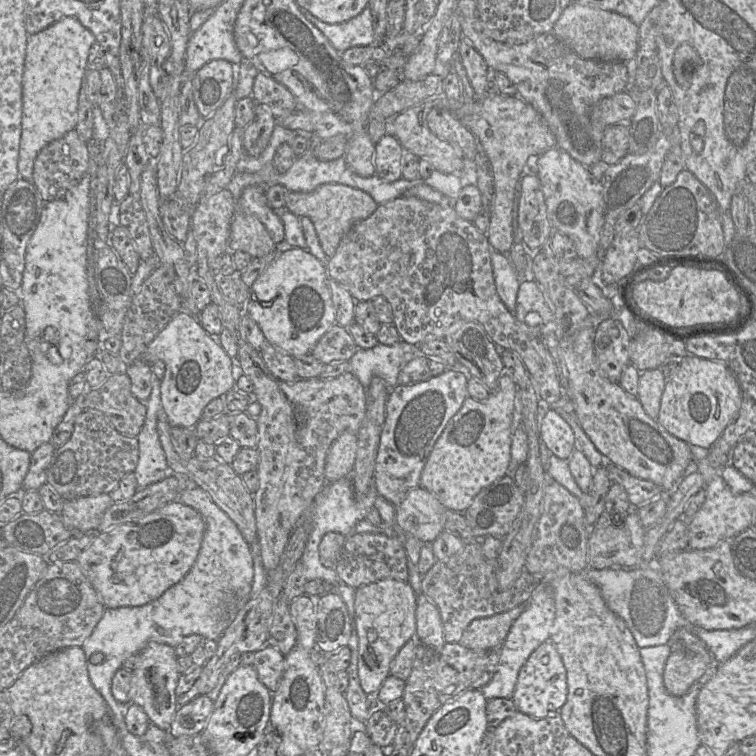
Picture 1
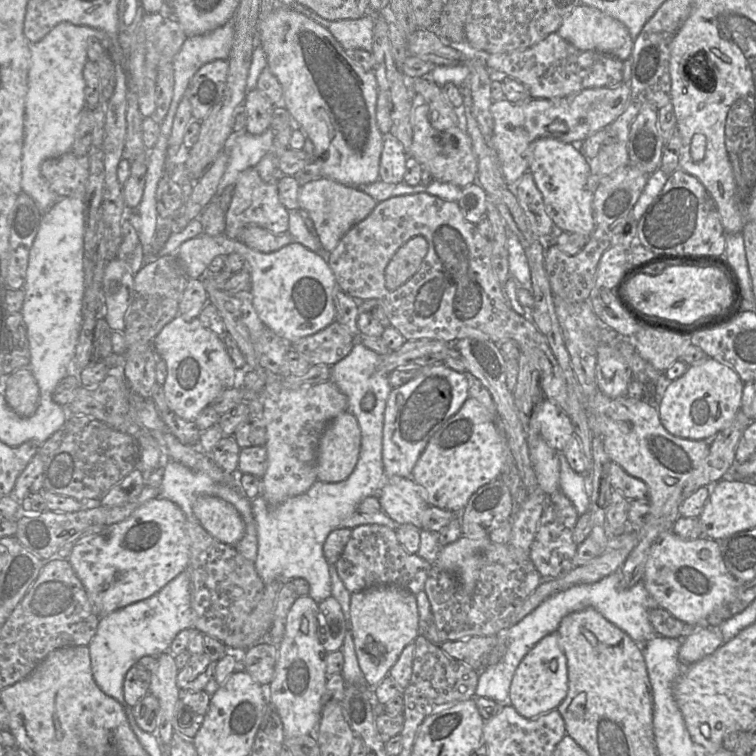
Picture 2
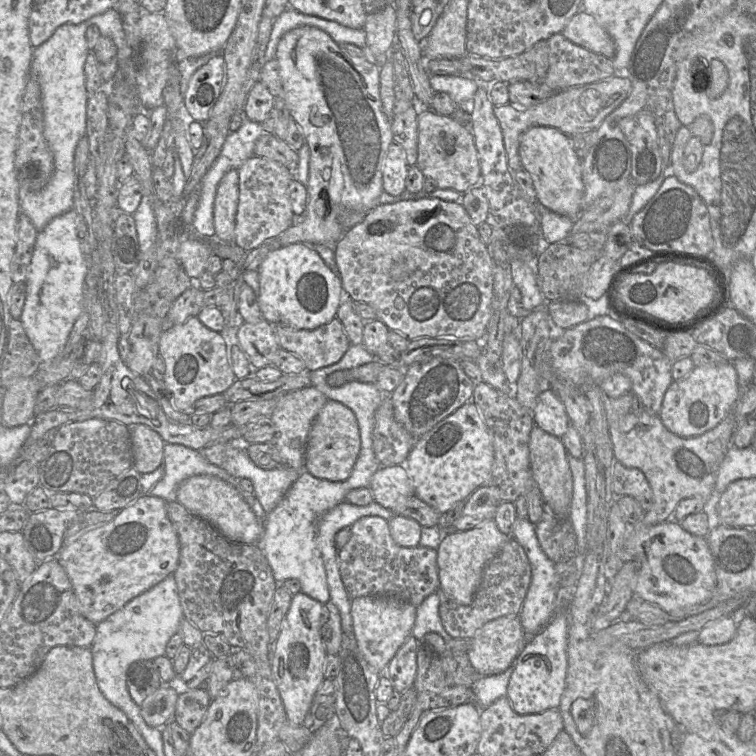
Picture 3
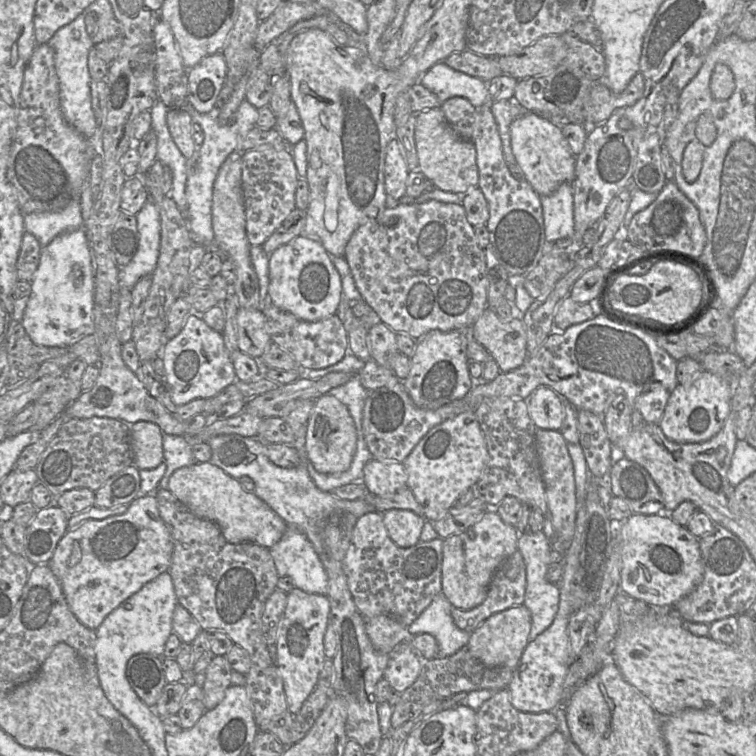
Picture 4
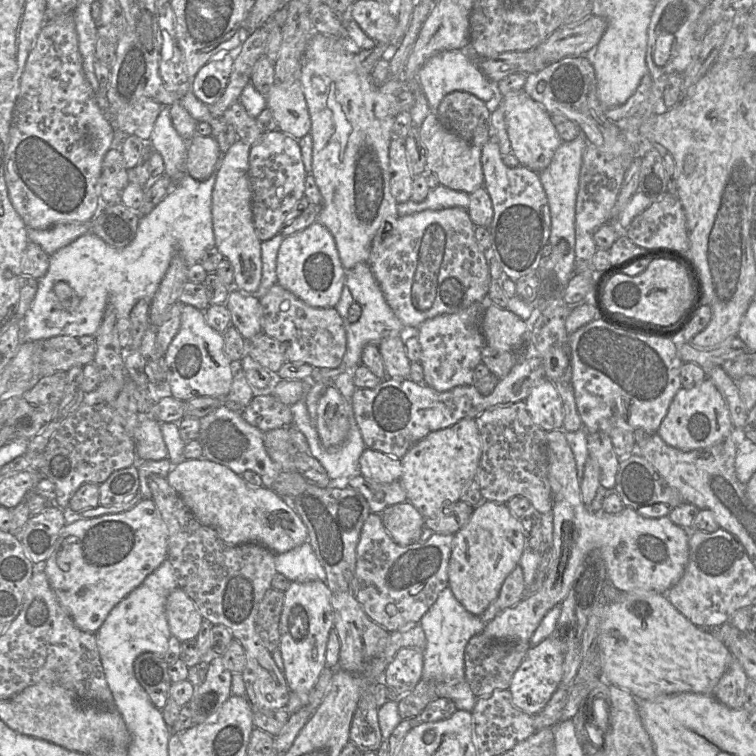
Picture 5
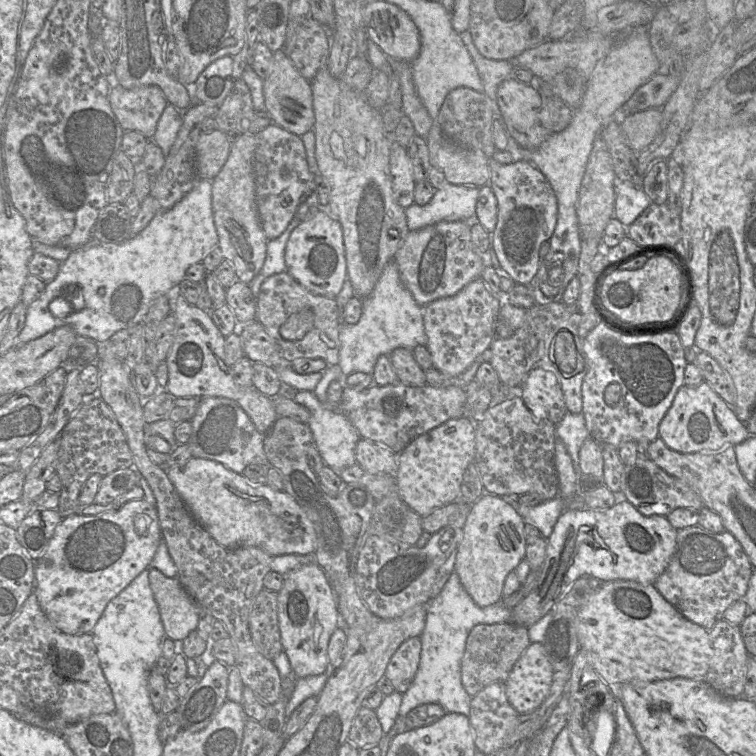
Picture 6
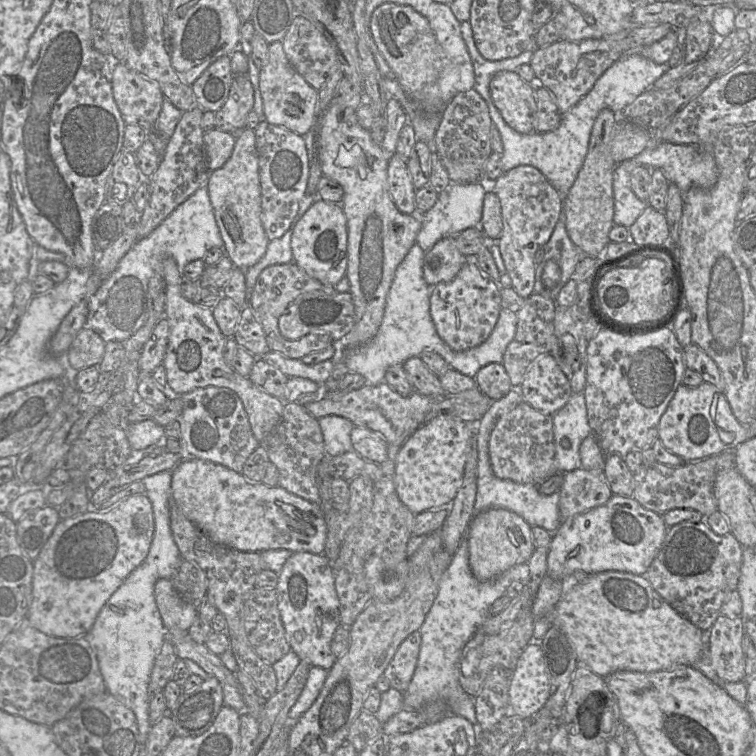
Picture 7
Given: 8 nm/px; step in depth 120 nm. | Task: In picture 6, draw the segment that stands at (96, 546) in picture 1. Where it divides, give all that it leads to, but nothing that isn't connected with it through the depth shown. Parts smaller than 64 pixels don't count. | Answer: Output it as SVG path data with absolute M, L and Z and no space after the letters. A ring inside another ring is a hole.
M145 499L132 500L97 515L78 513L63 518L44 555L35 561L34 593L42 611L56 628L66 634L91 634L107 604L148 567L161 541L157 510ZM138 515L144 517L147 526L143 534L136 528Z

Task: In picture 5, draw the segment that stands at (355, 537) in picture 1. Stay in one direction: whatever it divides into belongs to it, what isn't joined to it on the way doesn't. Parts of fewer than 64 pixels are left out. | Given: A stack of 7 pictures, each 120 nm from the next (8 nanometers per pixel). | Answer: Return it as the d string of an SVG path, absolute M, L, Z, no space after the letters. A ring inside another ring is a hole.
M370 513L365 520L356 547L357 600L367 616L387 632L405 630L419 623L421 617L448 586L448 565L454 535L433 533L426 542L400 546L383 526L380 514Z

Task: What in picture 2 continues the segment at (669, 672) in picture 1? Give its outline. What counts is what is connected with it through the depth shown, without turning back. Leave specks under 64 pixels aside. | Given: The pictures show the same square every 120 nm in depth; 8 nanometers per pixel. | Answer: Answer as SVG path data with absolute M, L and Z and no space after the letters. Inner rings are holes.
M709 626L682 640L678 660L686 668L715 652L723 643L718 626Z

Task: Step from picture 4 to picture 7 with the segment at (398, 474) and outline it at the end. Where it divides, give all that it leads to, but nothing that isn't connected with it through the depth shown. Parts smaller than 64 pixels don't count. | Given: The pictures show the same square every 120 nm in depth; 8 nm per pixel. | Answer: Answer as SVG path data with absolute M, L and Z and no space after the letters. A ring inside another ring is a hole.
M354 426L351 431L352 450L364 460L381 464L388 457L388 443L378 433Z

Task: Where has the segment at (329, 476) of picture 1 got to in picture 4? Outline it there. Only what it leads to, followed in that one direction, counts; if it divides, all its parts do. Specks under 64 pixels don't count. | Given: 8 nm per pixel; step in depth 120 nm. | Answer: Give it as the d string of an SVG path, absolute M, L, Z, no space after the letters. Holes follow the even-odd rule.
M326 393L315 401L307 423L305 451L316 471L335 474L346 471L356 450L357 434L348 408L336 397Z

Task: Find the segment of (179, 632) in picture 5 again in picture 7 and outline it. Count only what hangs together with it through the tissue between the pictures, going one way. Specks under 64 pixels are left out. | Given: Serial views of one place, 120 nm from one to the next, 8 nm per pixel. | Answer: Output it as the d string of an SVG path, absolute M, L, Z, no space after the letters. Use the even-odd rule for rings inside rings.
M158 579L154 586L154 595L166 629L188 631L198 615L198 610L182 599L171 580Z

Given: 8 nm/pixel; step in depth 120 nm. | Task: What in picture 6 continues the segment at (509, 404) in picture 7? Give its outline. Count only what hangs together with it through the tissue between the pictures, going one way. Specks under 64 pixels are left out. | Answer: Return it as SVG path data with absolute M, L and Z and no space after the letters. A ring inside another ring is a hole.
M559 496L543 501L534 507L521 505L516 498L509 498L508 500L522 517L524 523L534 525L540 531L540 536L546 540L551 535L557 519L565 509L565 504Z

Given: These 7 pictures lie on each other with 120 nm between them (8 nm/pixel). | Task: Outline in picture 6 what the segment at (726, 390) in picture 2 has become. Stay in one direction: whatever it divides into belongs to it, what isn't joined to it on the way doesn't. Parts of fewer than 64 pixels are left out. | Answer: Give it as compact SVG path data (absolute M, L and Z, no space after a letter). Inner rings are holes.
M705 381L697 386L683 385L659 425L659 437L679 453L712 452L735 446L750 436L733 407L729 406Z

